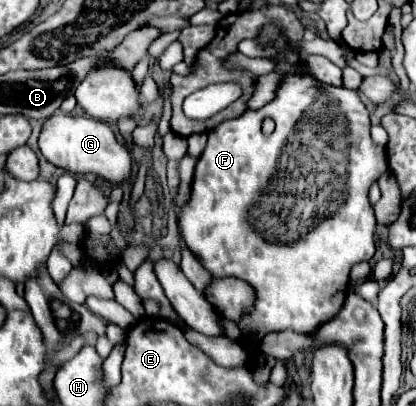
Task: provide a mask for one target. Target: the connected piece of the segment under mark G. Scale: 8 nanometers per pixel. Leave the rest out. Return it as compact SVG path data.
M56 112L44 122L38 138L38 146L48 162L68 172L74 172L74 174L90 172L116 186L122 186L132 178L132 164L134 164L132 156L122 144L118 144L108 122Z

